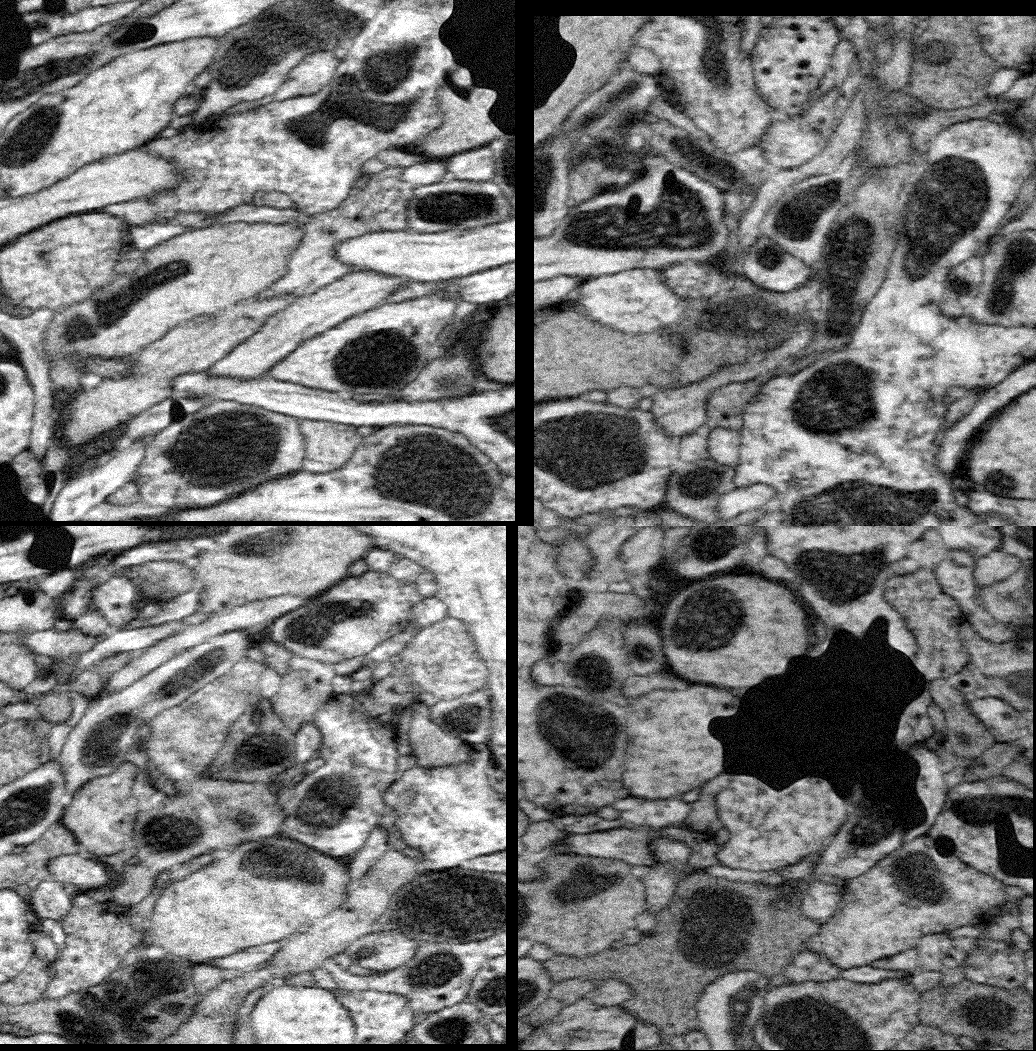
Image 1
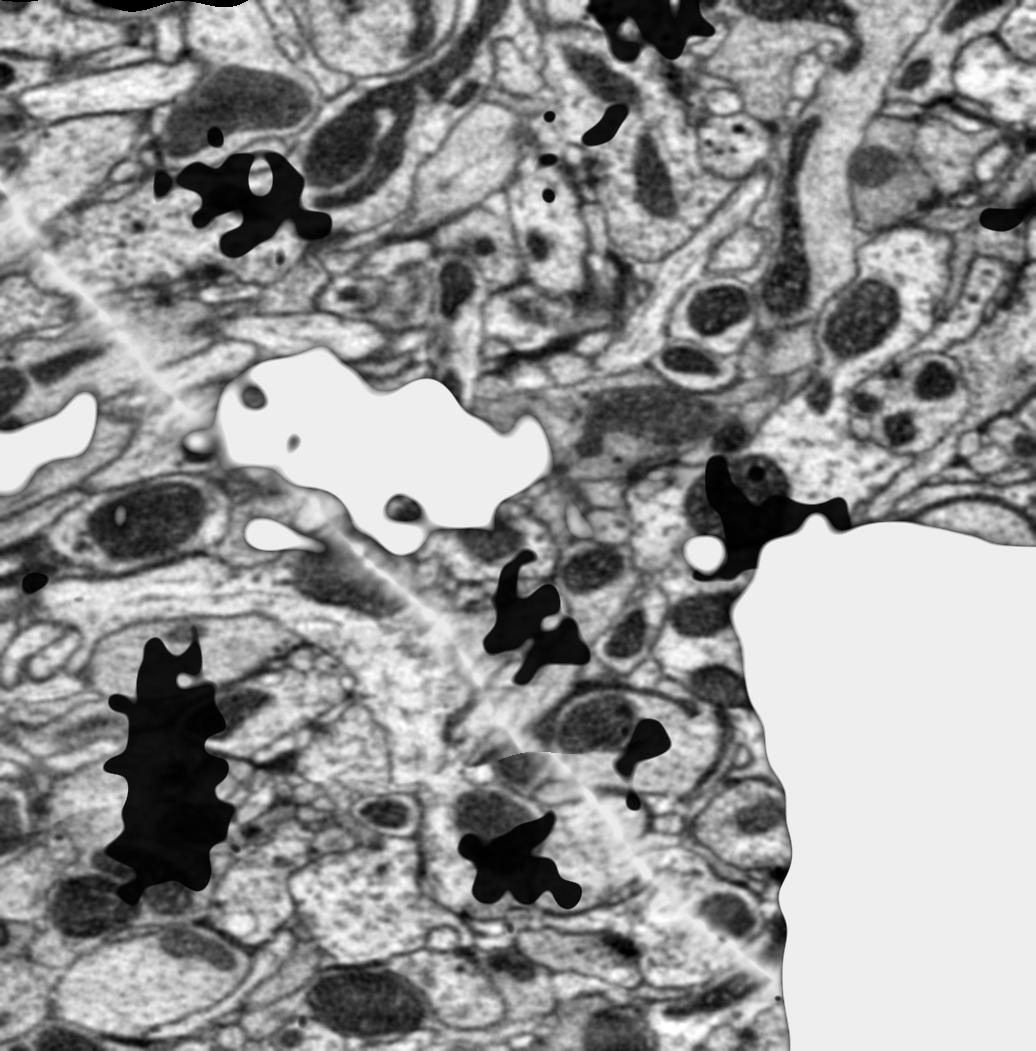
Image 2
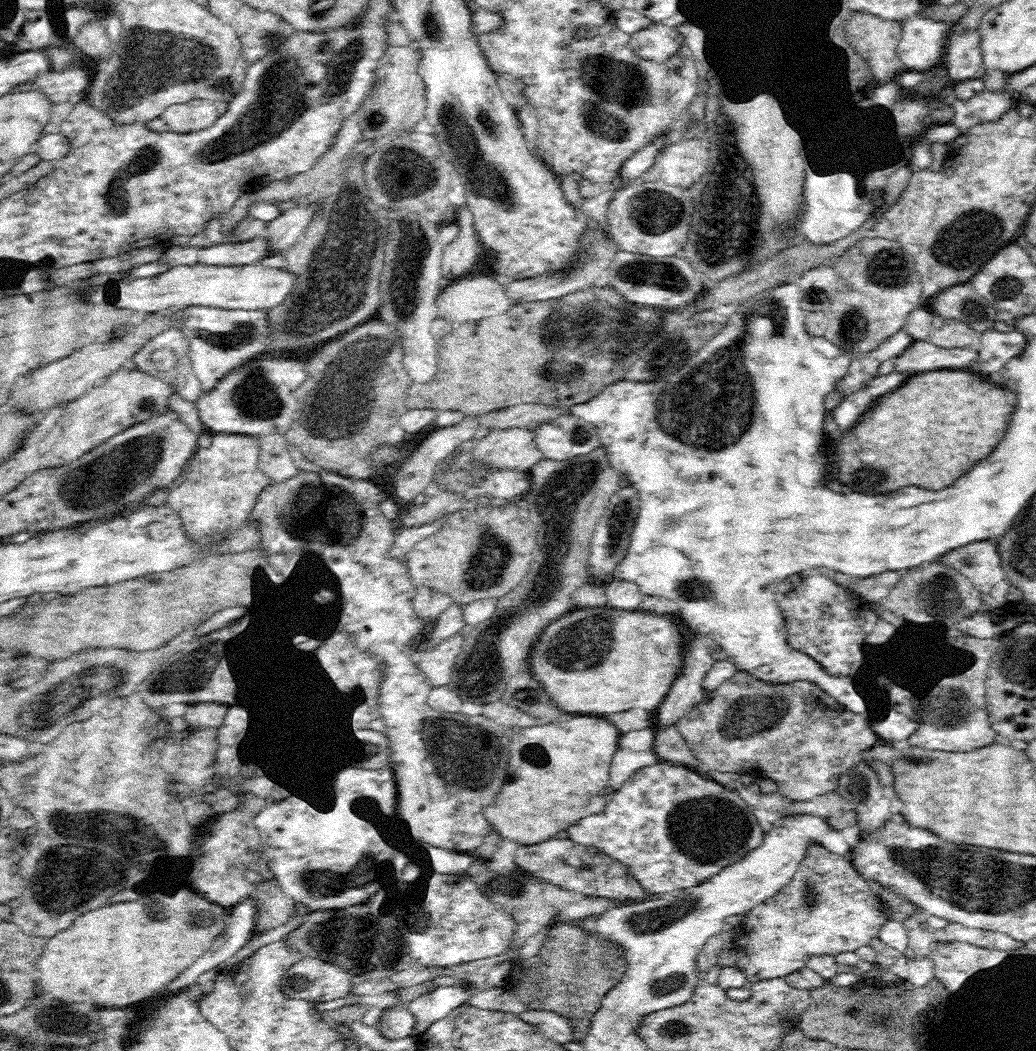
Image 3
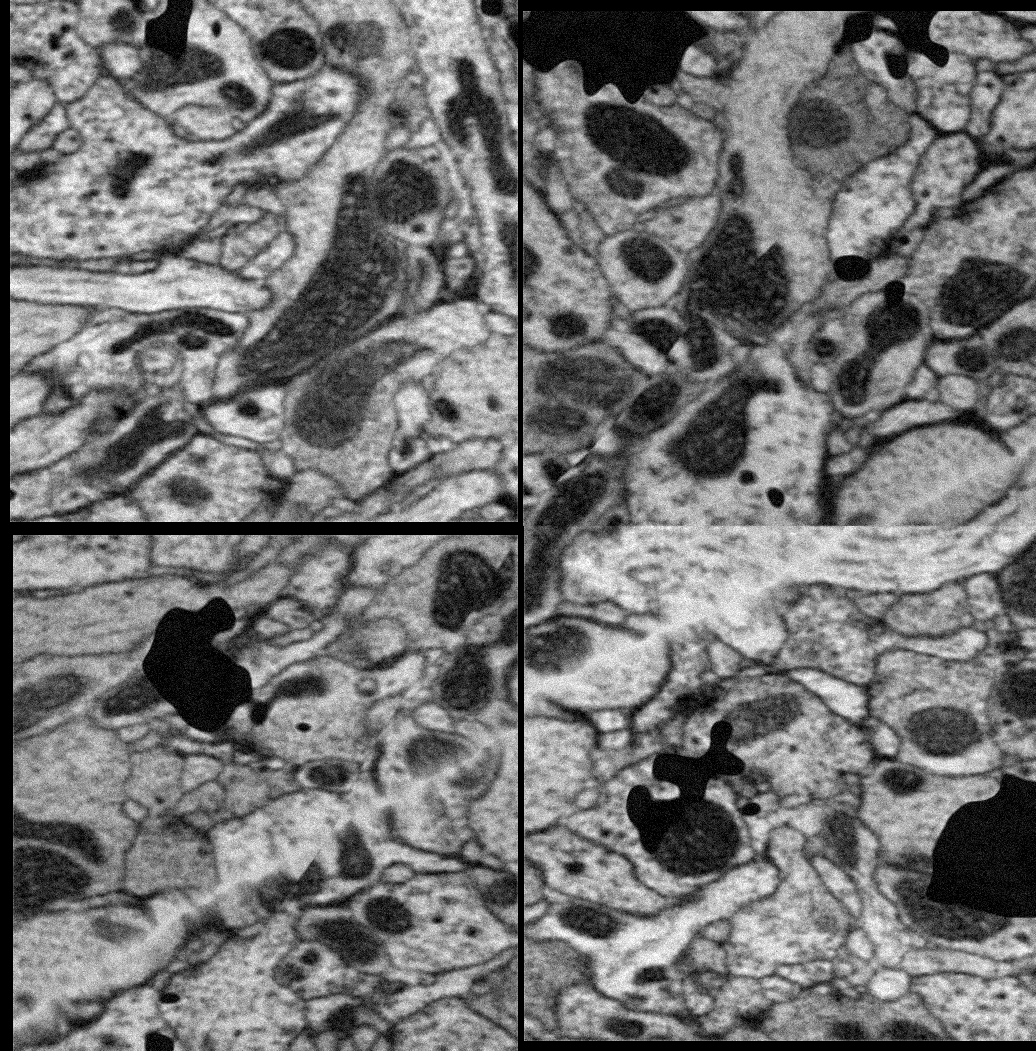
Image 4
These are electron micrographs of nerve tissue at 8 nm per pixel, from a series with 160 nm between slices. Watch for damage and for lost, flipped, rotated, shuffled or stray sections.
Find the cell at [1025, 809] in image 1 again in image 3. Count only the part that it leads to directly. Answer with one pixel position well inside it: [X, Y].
[1023, 896]

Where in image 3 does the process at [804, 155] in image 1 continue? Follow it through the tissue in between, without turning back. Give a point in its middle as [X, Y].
[682, 165]

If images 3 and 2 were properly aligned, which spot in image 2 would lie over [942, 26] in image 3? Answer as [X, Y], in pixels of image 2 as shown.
[1015, 153]

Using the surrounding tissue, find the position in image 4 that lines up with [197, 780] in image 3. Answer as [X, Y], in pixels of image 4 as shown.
[163, 793]

